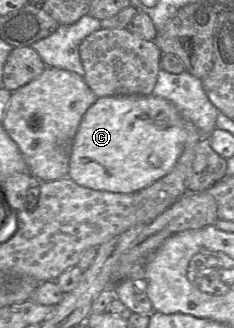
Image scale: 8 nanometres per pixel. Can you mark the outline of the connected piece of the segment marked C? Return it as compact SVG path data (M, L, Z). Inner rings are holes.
M153 95L97 98L80 121L67 177L94 190L138 192L168 174L176 164L187 138L185 121L173 103Z

